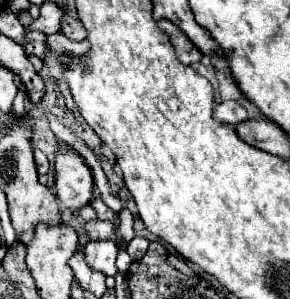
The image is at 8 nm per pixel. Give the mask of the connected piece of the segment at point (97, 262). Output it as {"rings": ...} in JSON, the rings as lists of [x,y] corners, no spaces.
{"rings":[[[89,241],[83,249],[85,261],[91,269],[103,275],[115,275],[115,259],[117,259],[117,245],[113,241]]]}

